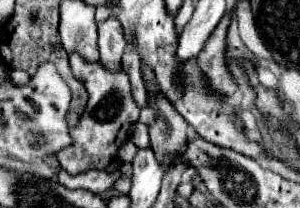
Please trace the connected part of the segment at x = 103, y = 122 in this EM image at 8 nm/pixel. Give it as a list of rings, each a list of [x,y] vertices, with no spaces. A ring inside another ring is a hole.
[[[75,51],[69,53],[69,63],[73,75],[85,85],[89,93],[89,103],[85,107],[85,113],[81,115],[79,125],[71,129],[73,147],[63,149],[57,159],[67,173],[77,175],[89,169],[105,169],[117,159],[117,149],[125,141],[129,141],[129,125],[139,119],[139,107],[133,99],[129,75],[125,73],[123,65],[119,65],[117,71],[109,71],[101,61],[89,63]]]

